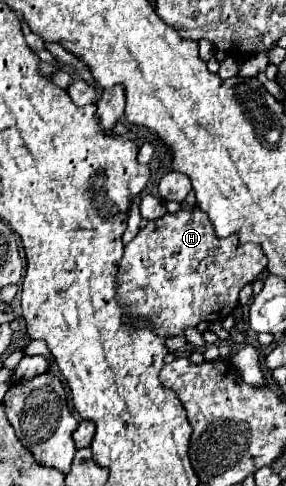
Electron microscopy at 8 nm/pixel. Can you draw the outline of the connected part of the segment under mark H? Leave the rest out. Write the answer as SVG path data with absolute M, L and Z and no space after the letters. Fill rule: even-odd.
M197 207L191 211L181 209L179 213L167 213L137 233L137 237L125 245L123 259L117 273L117 301L123 307L123 323L129 327L151 327L161 337L179 337L185 329L197 327L199 323L223 321L239 305L237 295L243 285L251 283L267 267L267 257L259 245L239 245L235 235L225 239L215 235L207 215Z

